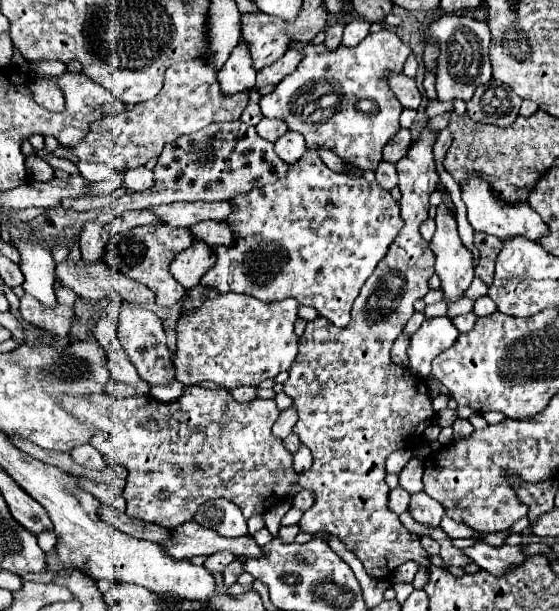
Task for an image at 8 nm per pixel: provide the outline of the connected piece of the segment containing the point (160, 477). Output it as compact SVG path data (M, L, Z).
M190 386L180 398L172 402L160 402L152 396L114 398L112 394L92 394L90 398L60 398L60 402L72 410L76 418L94 424L96 434L90 444L108 460L124 464L130 472L126 478L124 498L126 514L132 518L172 528L192 520L194 510L210 498L228 498L240 506L244 518L252 518L284 502L300 478L300 472L292 468L292 454L286 450L284 440L272 434L272 424L280 416L274 400L256 398L248 404L240 404L224 388L210 390L202 386Z

